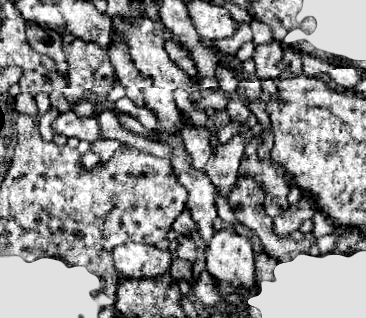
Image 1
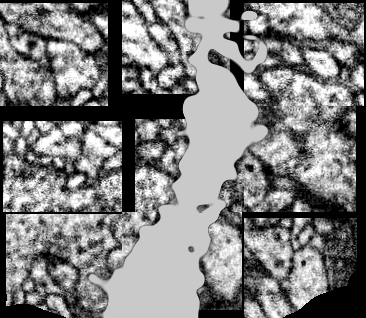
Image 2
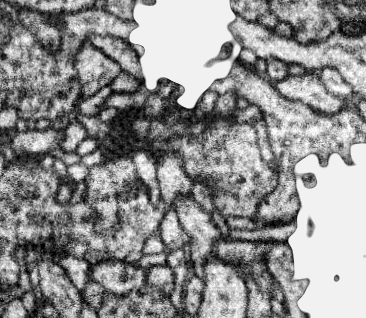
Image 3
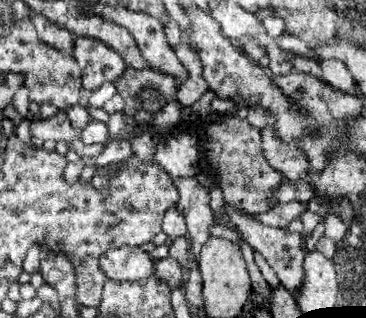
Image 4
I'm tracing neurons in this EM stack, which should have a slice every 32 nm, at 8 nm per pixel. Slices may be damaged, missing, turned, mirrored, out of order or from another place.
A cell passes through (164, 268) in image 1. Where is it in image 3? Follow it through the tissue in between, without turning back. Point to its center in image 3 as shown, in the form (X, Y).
(117, 277)

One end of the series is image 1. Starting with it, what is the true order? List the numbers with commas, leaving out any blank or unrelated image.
1, 2, 4, 3

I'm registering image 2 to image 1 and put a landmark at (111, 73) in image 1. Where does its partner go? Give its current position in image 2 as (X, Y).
(97, 74)

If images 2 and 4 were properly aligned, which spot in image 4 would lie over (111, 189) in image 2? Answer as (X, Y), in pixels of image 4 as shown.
(113, 175)

